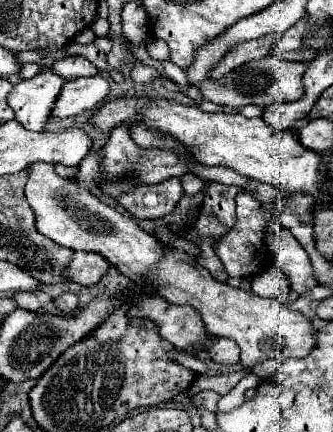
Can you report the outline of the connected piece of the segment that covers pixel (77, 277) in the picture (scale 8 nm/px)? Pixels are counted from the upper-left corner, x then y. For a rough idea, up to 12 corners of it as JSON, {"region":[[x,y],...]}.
{"region":[[78,251],[70,277],[96,285],[112,265],[98,253]]}

